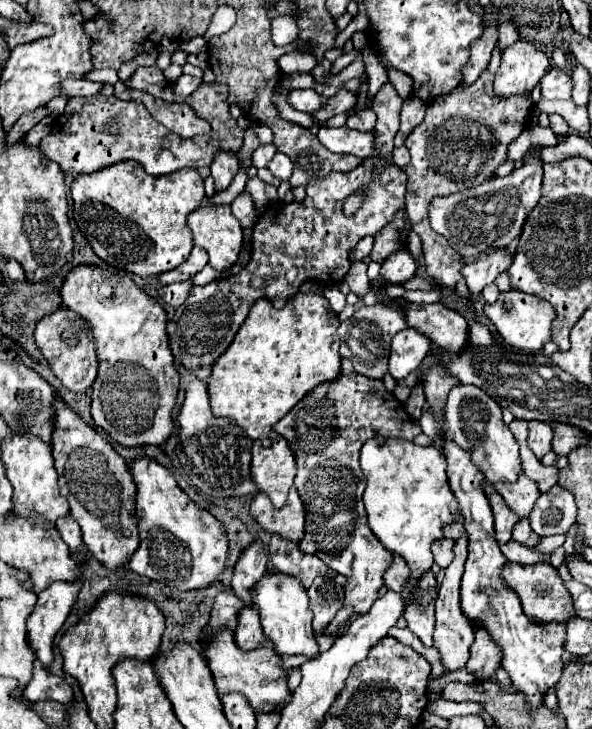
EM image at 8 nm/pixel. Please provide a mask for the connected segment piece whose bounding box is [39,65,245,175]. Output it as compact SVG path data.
M141 67L133 73L133 77L125 83L129 89L145 91L153 97L173 103L187 103L197 117L211 123L211 135L195 135L191 139L183 139L173 131L167 131L161 123L157 123L147 107L141 101L121 101L115 95L95 95L95 97L73 97L69 99L63 115L53 121L51 133L41 141L39 149L47 155L47 159L61 165L61 169L73 173L93 173L107 165L133 159L137 161L149 175L167 175L177 169L201 169L209 167L215 159L217 151L239 153L243 145L245 131L237 125L237 121L229 113L227 103L227 85L225 83L201 83L195 93L181 97L173 91L173 85L165 79L163 71L153 67Z

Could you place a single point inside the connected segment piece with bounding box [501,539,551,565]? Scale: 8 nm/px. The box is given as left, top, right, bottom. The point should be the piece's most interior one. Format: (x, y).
(514, 551)

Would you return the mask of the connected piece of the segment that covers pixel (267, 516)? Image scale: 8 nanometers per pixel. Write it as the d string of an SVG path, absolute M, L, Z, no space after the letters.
M295 487L289 491L289 499L281 509L275 509L265 493L257 493L251 503L251 515L267 533L277 533L295 543L305 535L305 507Z

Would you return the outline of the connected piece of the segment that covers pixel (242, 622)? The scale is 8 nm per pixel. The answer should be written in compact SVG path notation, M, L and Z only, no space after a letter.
M247 605L243 609L243 613L239 615L239 625L235 629L235 641L241 649L249 651L249 649L257 649L257 647L269 647L274 649L274 645L271 645L259 625L259 615L255 613L255 607Z

